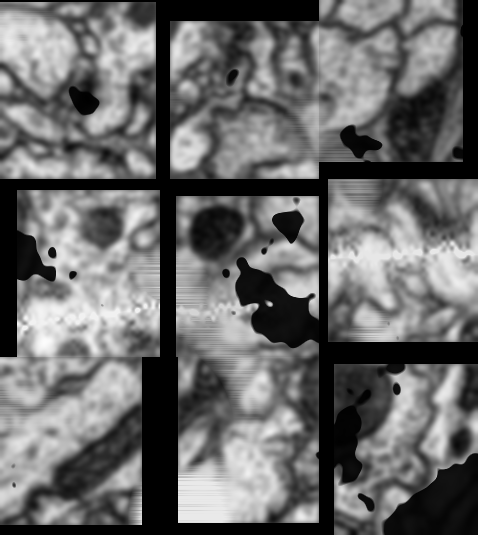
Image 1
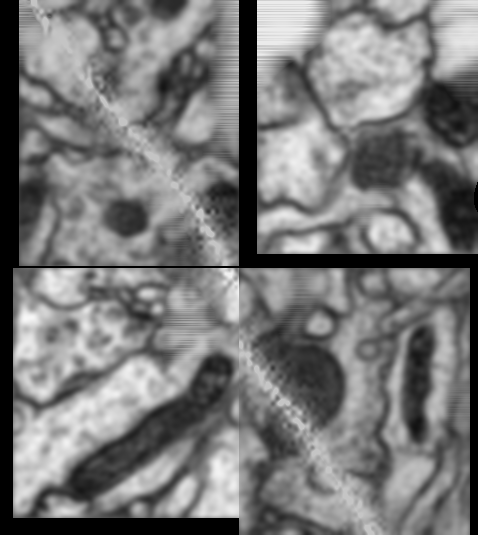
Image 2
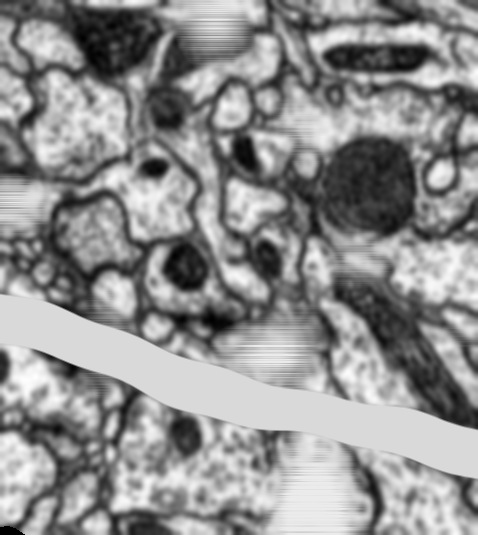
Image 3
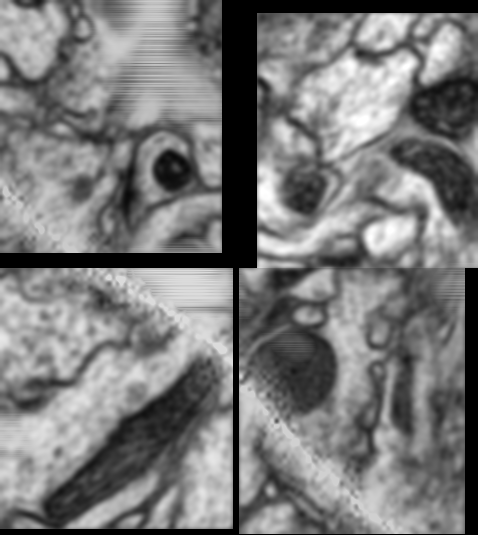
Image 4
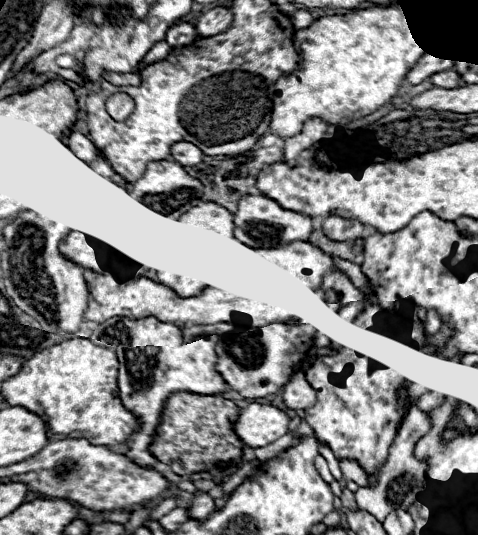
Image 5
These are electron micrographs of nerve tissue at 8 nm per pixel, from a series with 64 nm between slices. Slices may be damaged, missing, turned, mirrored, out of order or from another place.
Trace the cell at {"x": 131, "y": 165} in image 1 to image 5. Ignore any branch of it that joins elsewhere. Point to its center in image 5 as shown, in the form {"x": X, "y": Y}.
{"x": 297, "y": 393}

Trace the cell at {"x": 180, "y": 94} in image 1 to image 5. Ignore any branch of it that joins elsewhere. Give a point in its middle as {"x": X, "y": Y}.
{"x": 203, "y": 504}

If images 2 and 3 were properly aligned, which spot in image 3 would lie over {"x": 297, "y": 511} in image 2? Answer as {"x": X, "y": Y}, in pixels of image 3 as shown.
{"x": 469, "y": 203}

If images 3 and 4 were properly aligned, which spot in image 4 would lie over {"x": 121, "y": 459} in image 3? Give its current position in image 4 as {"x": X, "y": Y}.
{"x": 57, "y": 138}

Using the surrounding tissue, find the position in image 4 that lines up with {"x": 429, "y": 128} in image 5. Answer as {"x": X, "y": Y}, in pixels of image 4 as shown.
{"x": 120, "y": 467}

